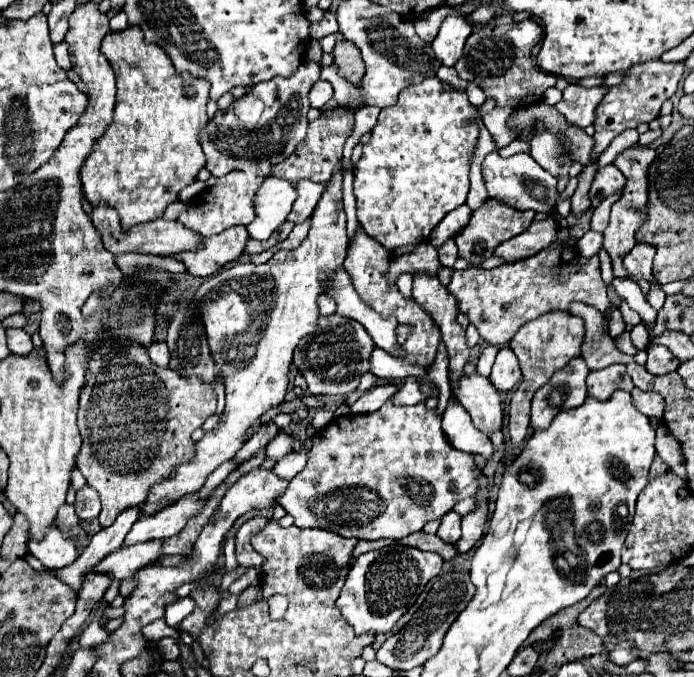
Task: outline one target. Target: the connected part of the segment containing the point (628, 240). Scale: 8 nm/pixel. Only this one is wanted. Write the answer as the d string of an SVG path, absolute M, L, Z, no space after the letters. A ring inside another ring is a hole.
M638 144L626 148L622 154L618 154L618 158L614 160L614 166L626 176L626 188L622 198L612 206L612 214L610 214L610 224L604 230L604 244L602 248L610 254L612 258L612 270L614 270L614 278L630 278L626 268L622 266L624 256L636 246L636 230L642 226L642 222L646 220L646 202L648 202L648 166L652 164L652 160L656 158L656 152L650 148L642 148Z

